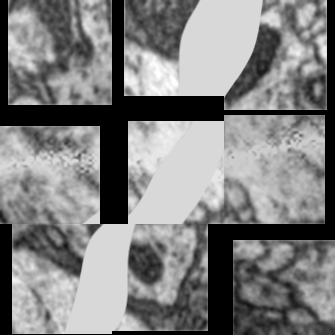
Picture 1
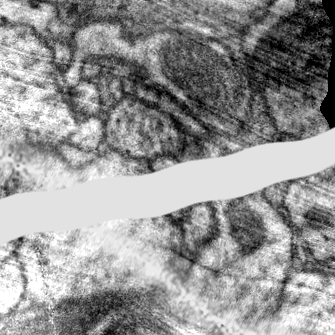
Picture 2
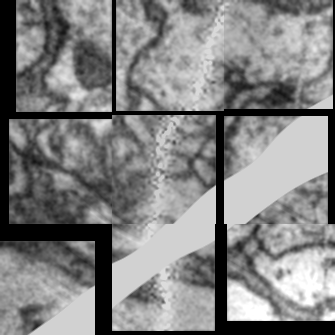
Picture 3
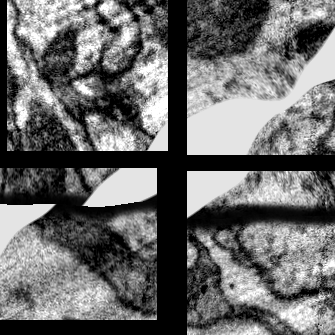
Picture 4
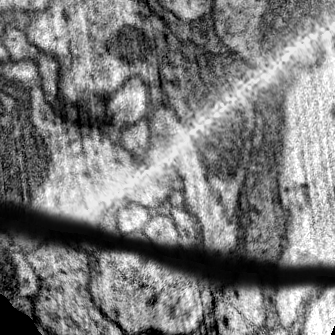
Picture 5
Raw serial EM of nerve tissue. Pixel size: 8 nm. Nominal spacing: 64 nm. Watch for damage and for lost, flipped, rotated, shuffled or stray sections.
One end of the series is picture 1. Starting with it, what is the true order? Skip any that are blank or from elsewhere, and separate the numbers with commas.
1, 4, 5, 2, 3

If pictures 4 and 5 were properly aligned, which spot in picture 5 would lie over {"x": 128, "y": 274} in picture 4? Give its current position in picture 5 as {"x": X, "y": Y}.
{"x": 262, "y": 217}

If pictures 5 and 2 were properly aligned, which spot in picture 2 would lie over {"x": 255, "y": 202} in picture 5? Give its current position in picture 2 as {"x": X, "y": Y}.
{"x": 145, "y": 6}

